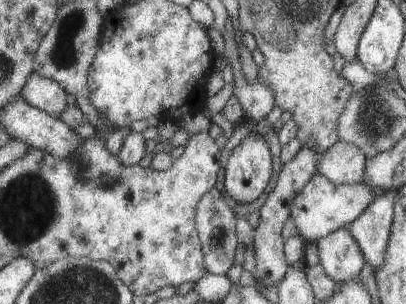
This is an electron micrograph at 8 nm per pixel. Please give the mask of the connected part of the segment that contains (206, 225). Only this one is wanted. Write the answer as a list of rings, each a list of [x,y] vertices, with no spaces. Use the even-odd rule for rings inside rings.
[[[215,187],[201,199],[200,207],[197,207],[196,222],[205,250],[207,271],[226,274],[234,265],[234,255],[239,242],[236,231],[237,217]]]

